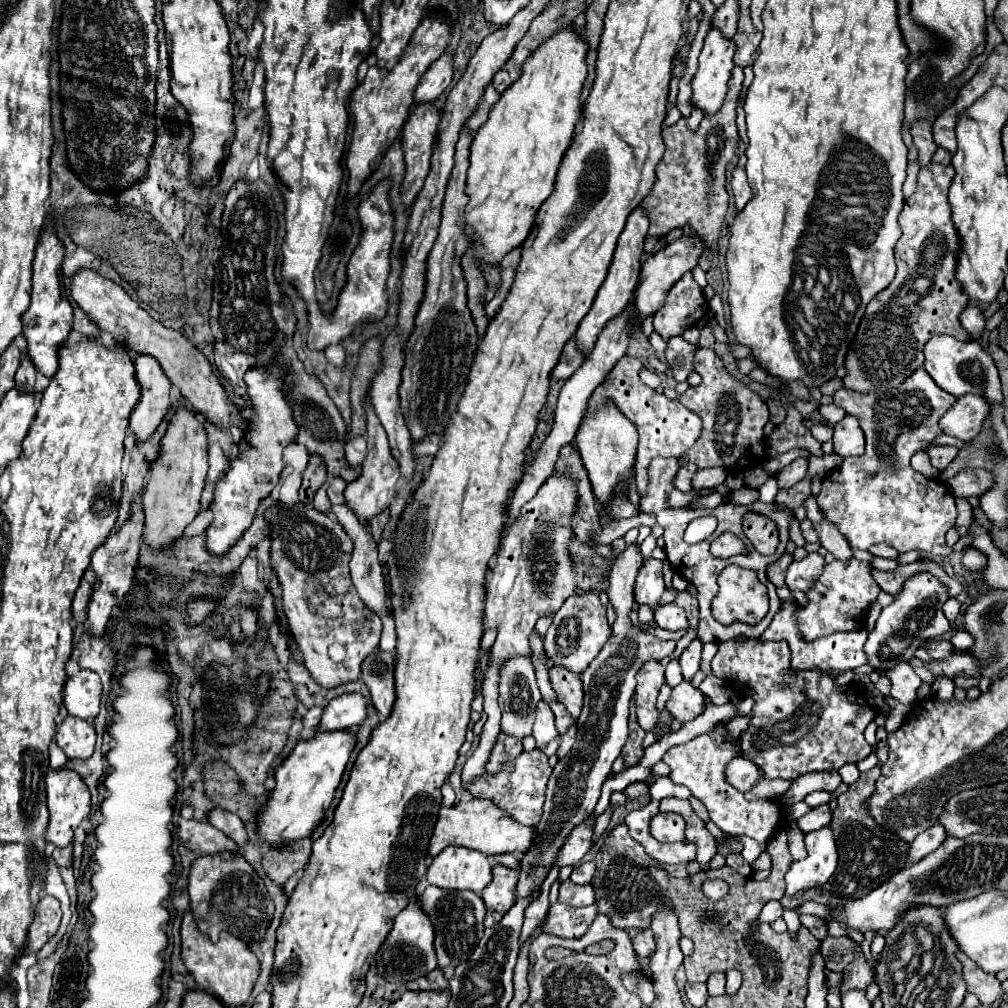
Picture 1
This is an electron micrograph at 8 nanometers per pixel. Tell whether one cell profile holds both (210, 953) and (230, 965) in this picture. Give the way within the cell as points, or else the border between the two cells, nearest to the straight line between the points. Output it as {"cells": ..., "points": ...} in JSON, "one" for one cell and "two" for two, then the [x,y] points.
{"cells":"one","points":[[221,957]]}

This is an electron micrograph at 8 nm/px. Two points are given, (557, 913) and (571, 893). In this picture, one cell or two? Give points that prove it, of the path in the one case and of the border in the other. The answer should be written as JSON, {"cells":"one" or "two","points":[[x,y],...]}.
{"cells":"two","points":[[558,901],[575,907],[584,907],[595,903]]}

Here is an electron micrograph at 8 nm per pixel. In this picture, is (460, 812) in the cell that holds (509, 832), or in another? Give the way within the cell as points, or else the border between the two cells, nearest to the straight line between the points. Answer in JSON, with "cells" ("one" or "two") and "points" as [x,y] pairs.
{"cells":"one","points":[[484,825]]}

